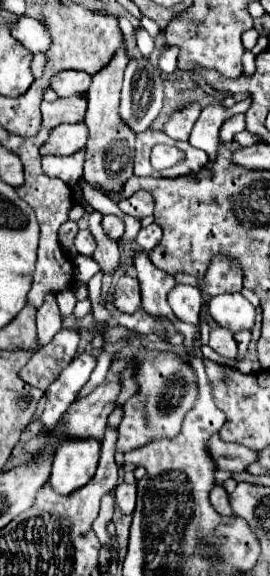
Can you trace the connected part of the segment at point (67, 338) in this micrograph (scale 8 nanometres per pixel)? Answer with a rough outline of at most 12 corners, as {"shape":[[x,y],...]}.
{"shape":[[59,330],[21,368],[39,390],[75,358],[77,330]]}

